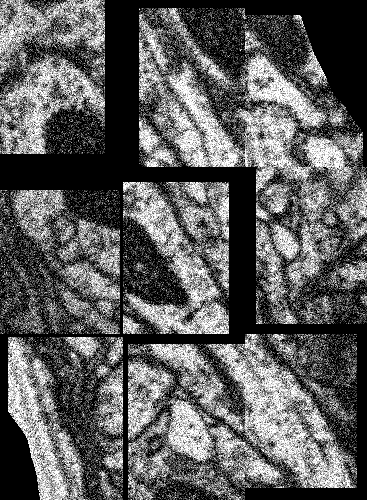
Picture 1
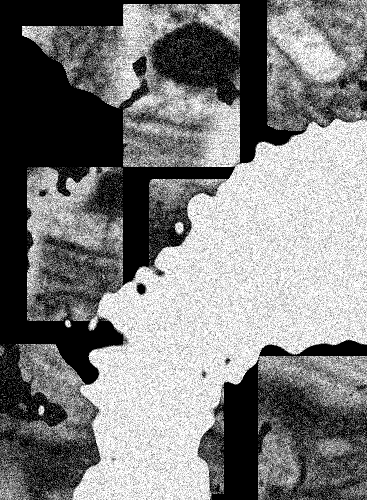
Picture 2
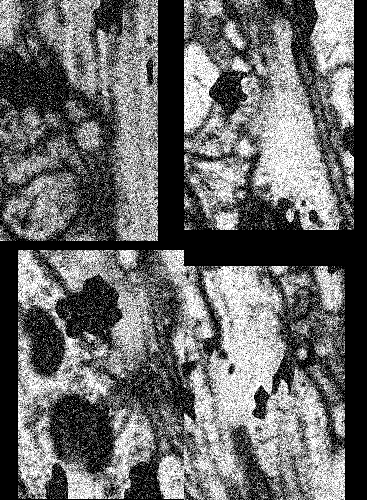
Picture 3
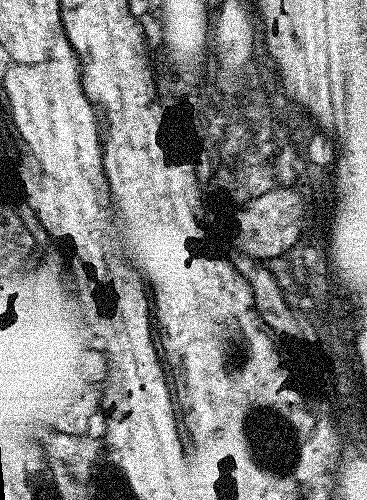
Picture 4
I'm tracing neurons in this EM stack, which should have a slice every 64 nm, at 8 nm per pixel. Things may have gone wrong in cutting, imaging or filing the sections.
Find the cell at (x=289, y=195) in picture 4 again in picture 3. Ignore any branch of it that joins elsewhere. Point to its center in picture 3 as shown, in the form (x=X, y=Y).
(x=39, y=212)

